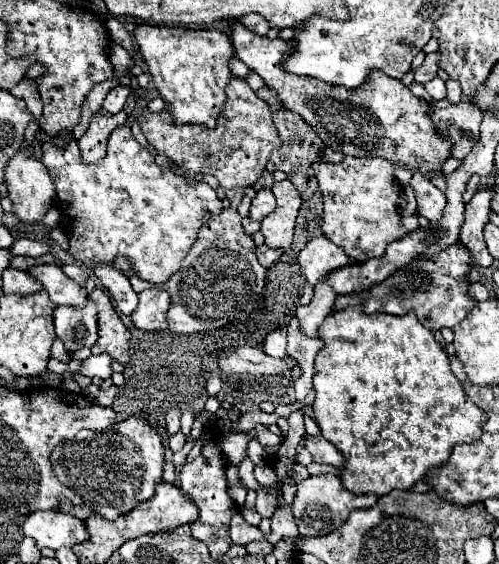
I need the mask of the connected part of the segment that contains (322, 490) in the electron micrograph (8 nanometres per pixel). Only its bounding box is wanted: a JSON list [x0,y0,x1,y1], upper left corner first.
[292,475,378,537]

